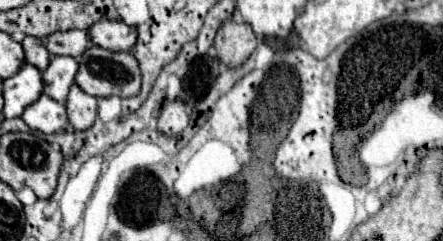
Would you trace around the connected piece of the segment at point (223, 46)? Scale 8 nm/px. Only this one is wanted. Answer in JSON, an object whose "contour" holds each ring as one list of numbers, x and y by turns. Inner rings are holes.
{"contour":[[234,18,224,20,214,38,218,58,228,66,236,66,248,60,248,56,256,50,256,46,258,38,252,26,246,22,236,22]]}

